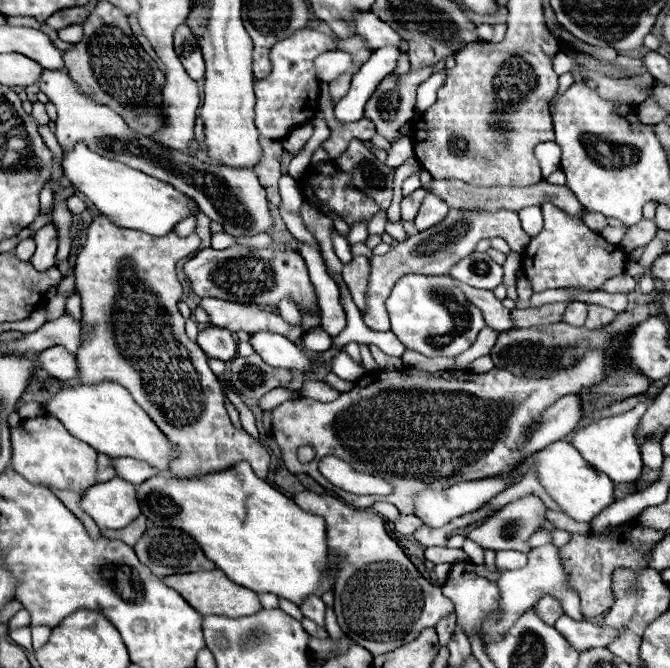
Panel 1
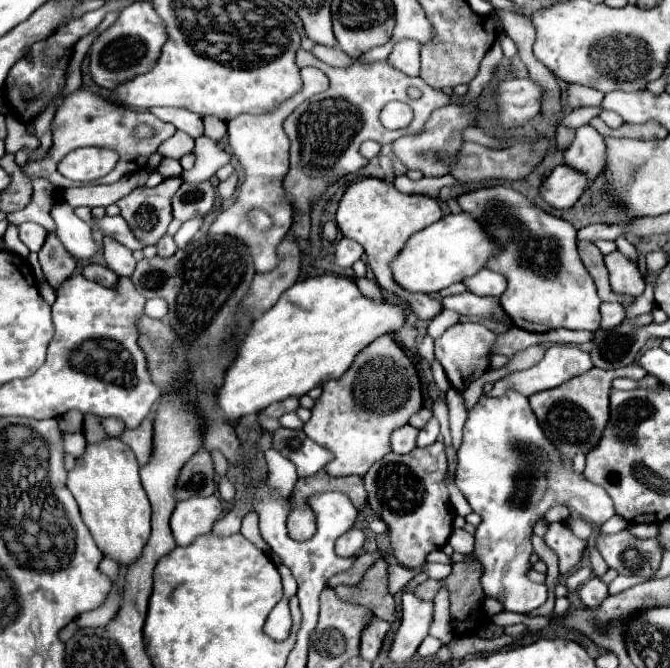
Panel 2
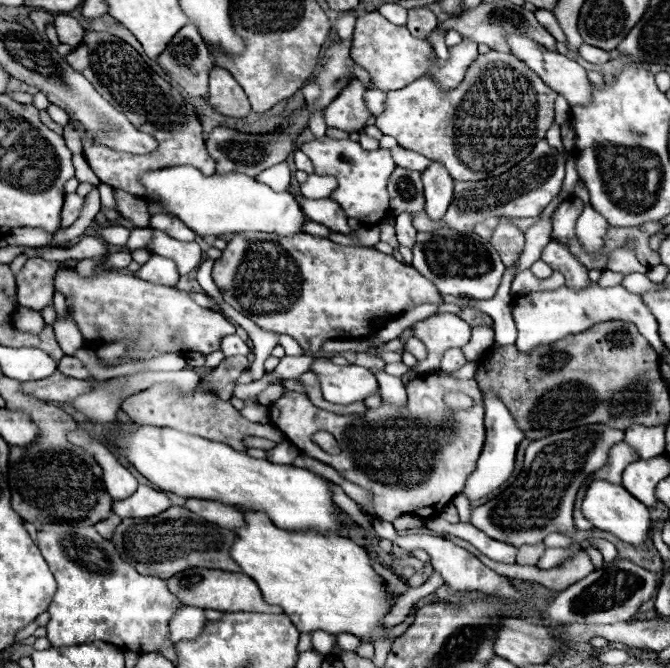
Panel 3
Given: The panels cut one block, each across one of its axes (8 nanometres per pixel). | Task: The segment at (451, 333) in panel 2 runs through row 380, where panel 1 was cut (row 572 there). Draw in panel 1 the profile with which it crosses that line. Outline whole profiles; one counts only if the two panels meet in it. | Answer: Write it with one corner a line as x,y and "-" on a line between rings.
456,562
450,568
448,580
442,586
446,598
452,600
458,624
470,636
472,630
480,636
484,618
496,610
498,606
498,586
486,578
478,578
472,574
474,564

